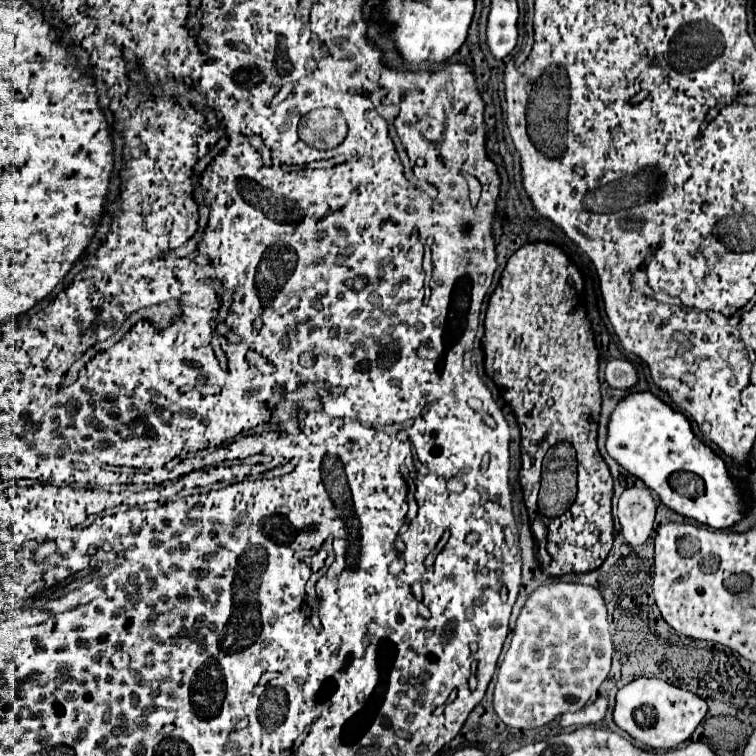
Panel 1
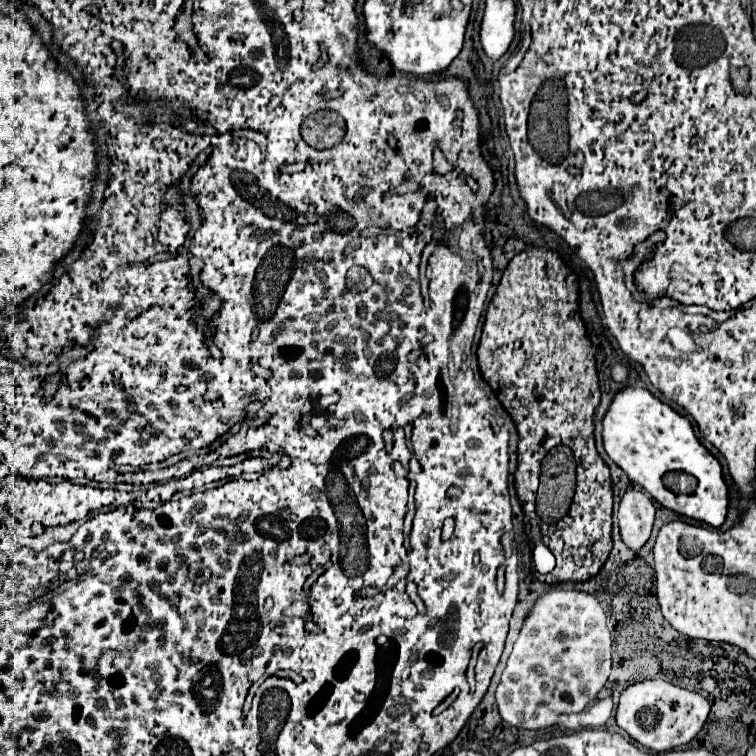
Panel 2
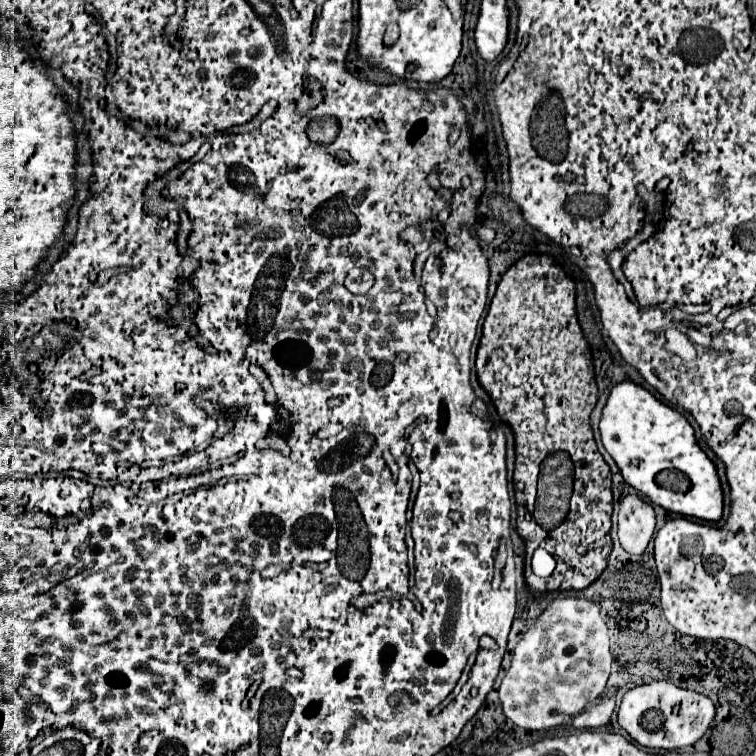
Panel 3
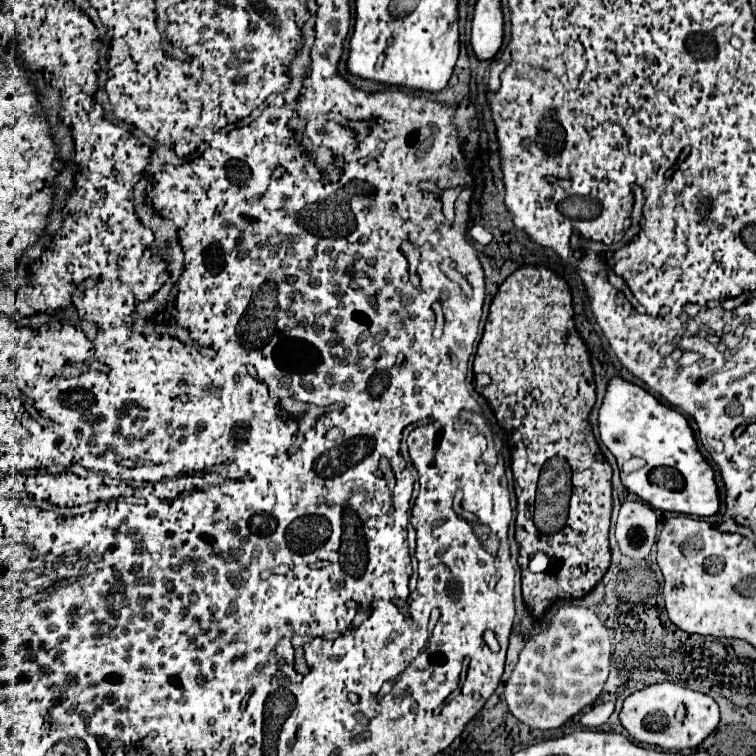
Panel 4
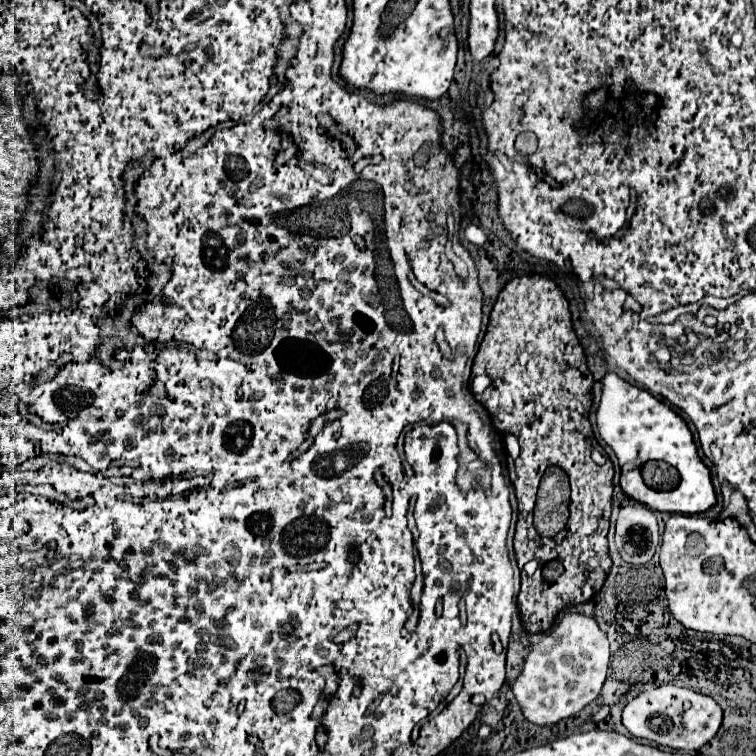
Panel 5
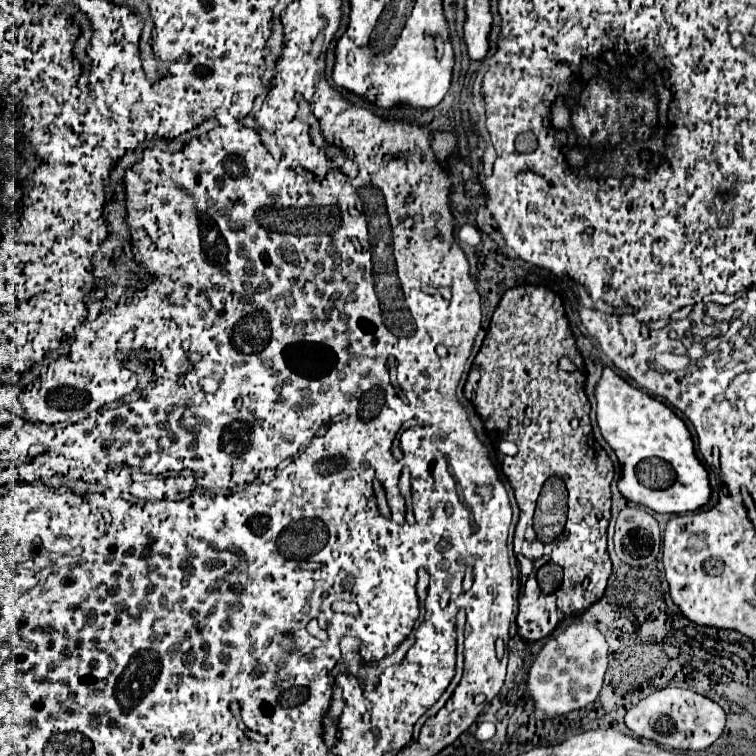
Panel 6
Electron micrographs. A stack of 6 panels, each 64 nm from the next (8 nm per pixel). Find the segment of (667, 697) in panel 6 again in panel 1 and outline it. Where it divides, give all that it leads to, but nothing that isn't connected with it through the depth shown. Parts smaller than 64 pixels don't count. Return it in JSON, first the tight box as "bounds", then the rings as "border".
{"bounds":[614,678,708,750],"border":[[[636,678],[618,690],[614,722],[634,740],[646,744],[652,750],[670,750],[680,746],[692,736],[692,732],[704,720],[706,712],[708,712],[706,700],[688,690],[670,686],[668,682],[658,678]]]}

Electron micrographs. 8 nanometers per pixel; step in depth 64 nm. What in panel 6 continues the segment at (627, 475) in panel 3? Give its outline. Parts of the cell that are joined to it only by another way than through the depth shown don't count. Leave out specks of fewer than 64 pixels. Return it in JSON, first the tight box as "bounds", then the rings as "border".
{"bounds":[596,368,710,512],"border":[[[610,368],[602,370],[596,384],[598,426],[604,440],[622,464],[620,494],[654,512],[692,512],[710,498],[708,472],[696,460],[692,436],[686,424],[662,402],[630,386]]]}

